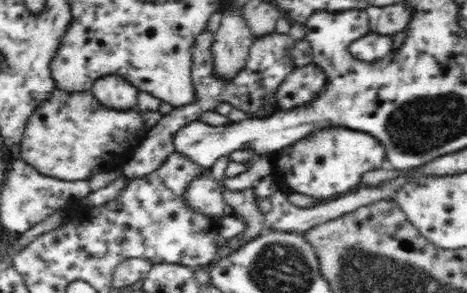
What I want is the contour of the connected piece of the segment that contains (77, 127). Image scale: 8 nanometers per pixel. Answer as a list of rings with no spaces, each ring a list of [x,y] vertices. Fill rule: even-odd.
[[[56,88],[48,100],[45,100],[32,114],[24,138],[19,145],[19,157],[41,174],[66,181],[88,180],[99,172],[122,168],[125,162],[132,158],[133,150],[139,146],[144,136],[143,131],[143,116],[136,108],[126,111],[109,109],[105,108],[105,105],[98,104],[92,91],[66,94]]]

